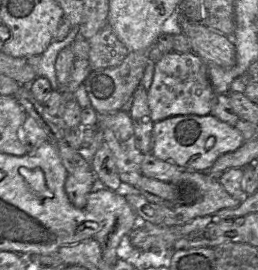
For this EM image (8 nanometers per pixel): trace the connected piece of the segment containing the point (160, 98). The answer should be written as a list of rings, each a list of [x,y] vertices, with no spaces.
[[[164,53],[154,65],[152,82],[147,90],[150,117],[157,122],[168,117],[186,114],[209,115],[216,93],[207,73],[207,64],[195,53]]]

